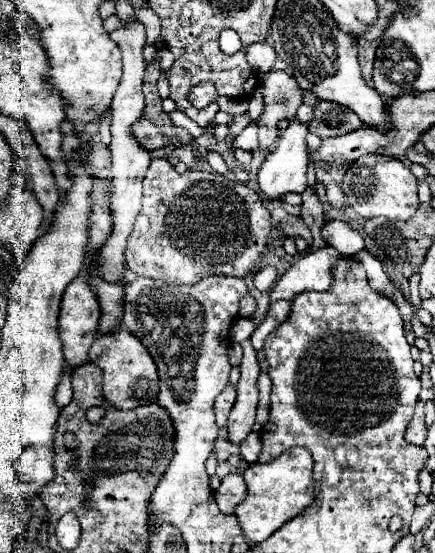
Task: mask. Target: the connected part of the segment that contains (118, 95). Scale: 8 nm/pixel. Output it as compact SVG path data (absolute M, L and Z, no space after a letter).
M140 21L134 23L124 23L124 29L112 31L110 39L118 43L120 51L122 51L122 61L124 61L124 75L120 79L120 85L112 97L112 169L110 169L110 177L114 181L112 185L112 213L114 213L114 231L108 239L108 243L104 243L104 247L100 249L100 273L104 279L114 281L120 279L124 275L124 249L126 249L126 239L134 227L134 219L140 211L142 205L142 181L144 181L144 173L148 169L152 159L151 152L145 150L136 143L136 137L132 137L132 127L136 123L136 119L140 119L143 114L145 99L142 93L144 71L146 71L146 63L142 57L142 51L146 47L146 33L144 33L144 25Z

